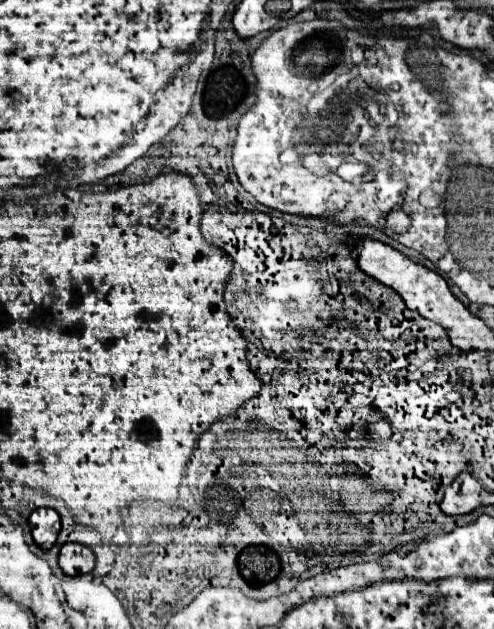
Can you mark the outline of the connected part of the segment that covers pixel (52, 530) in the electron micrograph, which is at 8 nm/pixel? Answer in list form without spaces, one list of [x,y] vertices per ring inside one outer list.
[[[35,509],[29,515],[29,527],[31,527],[35,543],[41,549],[51,549],[57,541],[59,529],[61,529],[59,513],[55,509]]]

